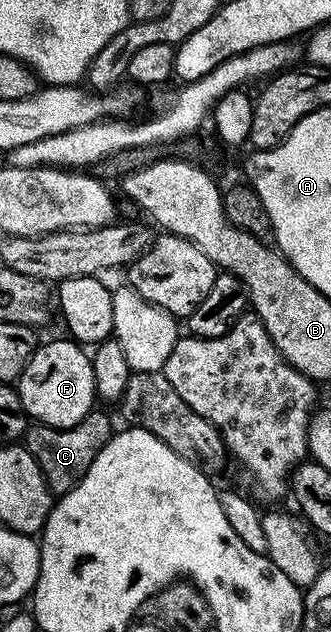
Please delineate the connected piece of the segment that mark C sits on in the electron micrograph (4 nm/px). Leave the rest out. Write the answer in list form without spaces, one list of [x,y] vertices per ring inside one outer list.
[[[93,408],[82,421],[70,428],[29,425],[22,442],[28,447],[30,456],[34,456],[53,495],[63,496],[80,483],[82,476],[86,476],[86,472],[90,472],[90,464],[94,464],[94,460],[98,460],[98,452],[102,452],[102,448],[106,448],[113,433],[114,427],[112,427],[111,420],[100,411],[100,408]]]

